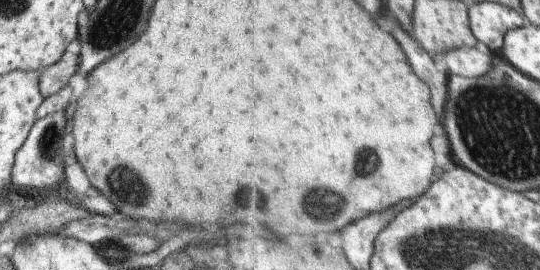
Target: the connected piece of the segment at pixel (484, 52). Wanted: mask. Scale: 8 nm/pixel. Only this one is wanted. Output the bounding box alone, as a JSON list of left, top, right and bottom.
[438,43,496,78]

